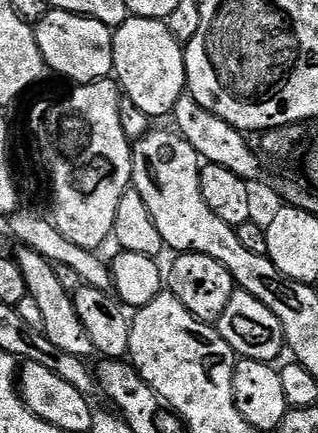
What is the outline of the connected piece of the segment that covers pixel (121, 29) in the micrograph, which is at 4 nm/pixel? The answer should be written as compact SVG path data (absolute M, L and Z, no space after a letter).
M160 18L125 19L113 33L114 64L112 73L124 97L151 120L172 115L176 102L186 93L185 52L168 25Z

